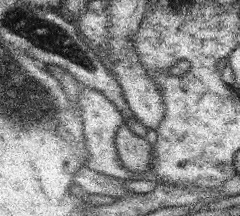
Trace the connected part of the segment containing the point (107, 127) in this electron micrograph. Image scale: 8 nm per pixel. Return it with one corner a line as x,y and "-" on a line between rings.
79,81
80,95
79,101
84,110
84,121
86,122
86,133
88,145
90,146
90,156
88,159
88,166
93,169
119,177
120,179
149,179
157,184
165,182
160,178
158,171
153,168
146,173
135,173
131,171
122,160
120,151
118,150
117,134
119,134
119,127
126,123
126,115
124,111
119,109
119,106
106,94
98,89
87,87
84,83

